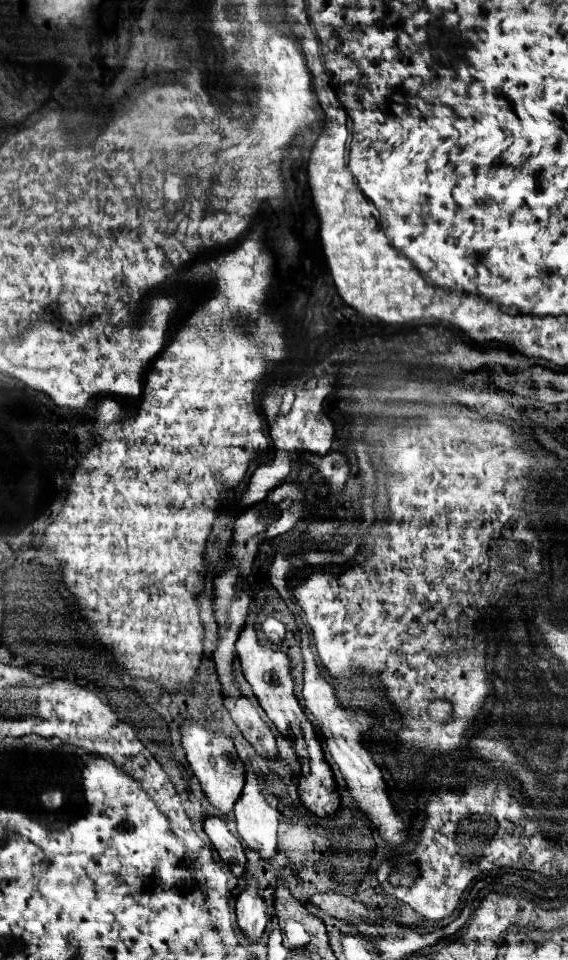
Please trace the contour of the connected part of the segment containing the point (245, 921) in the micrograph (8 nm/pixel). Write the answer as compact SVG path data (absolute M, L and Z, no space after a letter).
M254 880L244 892L240 892L236 900L236 914L238 914L238 926L248 936L250 942L258 942L264 926L268 922L266 914L266 900L260 896L260 886Z

